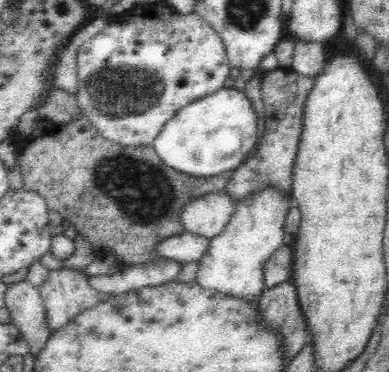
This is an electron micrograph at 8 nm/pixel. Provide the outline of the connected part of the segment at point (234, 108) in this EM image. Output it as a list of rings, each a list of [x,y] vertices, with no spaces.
[[[239,85],[219,88],[217,91],[192,101],[189,105],[182,107],[165,125],[163,125],[157,139],[153,141],[153,147],[159,157],[173,169],[197,175],[197,177],[207,177],[207,175],[217,175],[225,173],[241,166],[246,157],[253,153],[257,138],[257,114],[247,98],[243,88]]]

